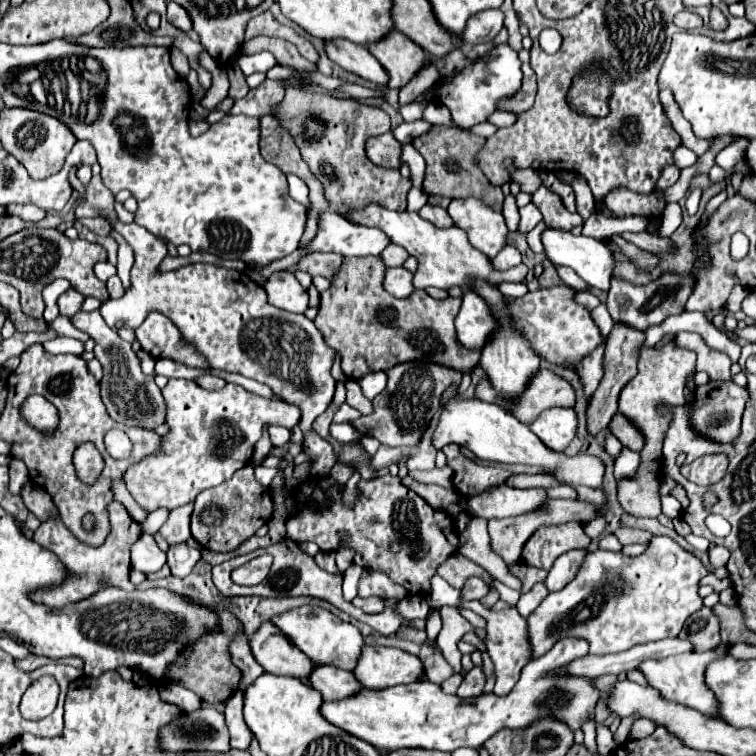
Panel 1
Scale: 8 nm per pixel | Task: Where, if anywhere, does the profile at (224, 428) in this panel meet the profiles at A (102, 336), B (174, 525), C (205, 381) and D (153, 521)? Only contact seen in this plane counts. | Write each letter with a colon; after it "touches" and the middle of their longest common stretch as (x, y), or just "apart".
A: touches (165, 404)
B: touches (181, 505)
C: touches (207, 389)
D: touches (159, 508)

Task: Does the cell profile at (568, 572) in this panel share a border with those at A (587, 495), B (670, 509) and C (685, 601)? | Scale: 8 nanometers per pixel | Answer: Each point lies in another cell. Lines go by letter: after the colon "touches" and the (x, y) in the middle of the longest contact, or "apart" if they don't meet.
A: apart
B: apart
C: touches (574, 575)

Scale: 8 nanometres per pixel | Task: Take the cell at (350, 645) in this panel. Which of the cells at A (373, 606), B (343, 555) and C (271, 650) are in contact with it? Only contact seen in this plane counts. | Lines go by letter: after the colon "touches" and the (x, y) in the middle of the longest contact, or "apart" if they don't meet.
A: apart
B: apart
C: touches (292, 642)

